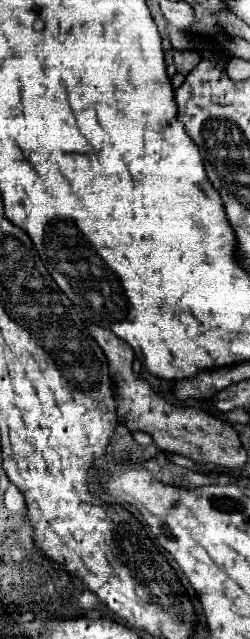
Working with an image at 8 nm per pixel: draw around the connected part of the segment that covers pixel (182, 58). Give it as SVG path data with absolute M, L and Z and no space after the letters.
M175 50L173 58L175 58L177 72L181 72L183 76L185 76L185 74L189 74L189 72L195 68L195 64L199 64L199 62L201 62L201 58L199 58L199 52L193 52L193 50L189 50L189 52Z

